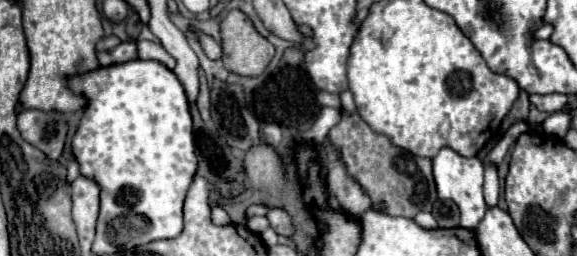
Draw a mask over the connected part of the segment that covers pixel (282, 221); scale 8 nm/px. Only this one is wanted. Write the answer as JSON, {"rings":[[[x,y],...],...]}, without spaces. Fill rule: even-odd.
{"rings":[[[271,208],[267,212],[267,218],[269,218],[269,222],[271,222],[271,226],[273,226],[273,230],[277,234],[281,234],[281,236],[293,236],[295,234],[295,226],[293,226],[291,216],[289,216],[287,210],[283,210],[283,208]]]}

